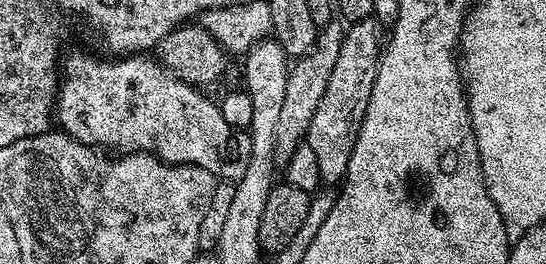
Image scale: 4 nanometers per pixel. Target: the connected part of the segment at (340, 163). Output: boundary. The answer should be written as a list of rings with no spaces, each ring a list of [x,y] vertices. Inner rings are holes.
[[[371,17],[346,27],[346,36],[340,45],[340,57],[336,57],[332,77],[328,77],[328,89],[324,89],[324,98],[312,117],[312,125],[304,141],[312,153],[316,153],[318,178],[323,184],[338,185],[346,177],[348,161],[368,109],[368,97],[372,97],[378,60],[384,50],[384,31],[382,35],[381,26],[383,24],[377,18]]]

